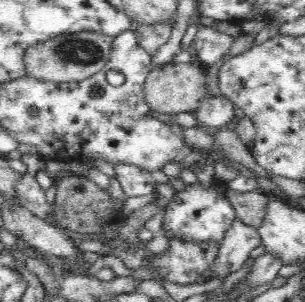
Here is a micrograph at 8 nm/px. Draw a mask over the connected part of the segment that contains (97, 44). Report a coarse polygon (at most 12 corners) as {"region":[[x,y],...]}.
{"region":[[57,35],[26,51],[25,76],[82,81],[107,65],[114,37]]}

